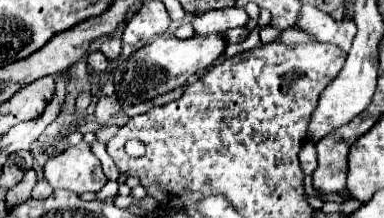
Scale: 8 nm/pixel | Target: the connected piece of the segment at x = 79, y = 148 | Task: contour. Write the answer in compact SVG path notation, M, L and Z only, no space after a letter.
M84 141L68 147L56 157L50 157L44 165L44 179L54 189L68 189L76 195L82 195L86 191L98 193L108 181L102 173L100 161Z

